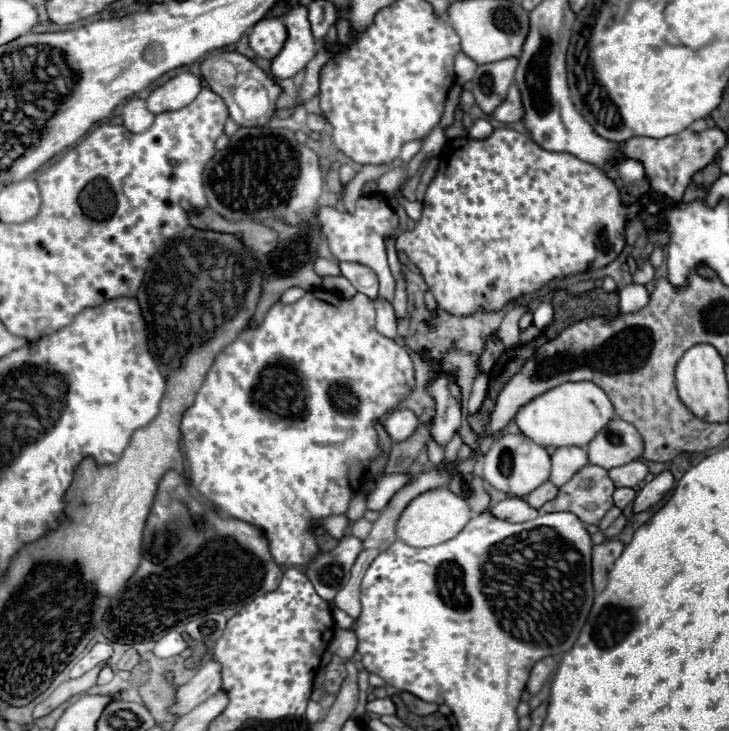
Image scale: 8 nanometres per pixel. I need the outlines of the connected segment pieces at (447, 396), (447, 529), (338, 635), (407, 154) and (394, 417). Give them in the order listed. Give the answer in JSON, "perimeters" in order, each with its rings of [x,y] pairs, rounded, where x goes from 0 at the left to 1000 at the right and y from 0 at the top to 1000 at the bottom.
{"perimeters":[[[[602,514],[591,523],[588,534],[599,547],[591,599],[602,610],[610,610],[627,594],[632,580],[632,534],[616,514]]],[[[605,665],[605,668],[594,668],[594,670],[586,670],[580,676],[569,679],[558,689],[553,703],[547,706],[542,725],[545,725],[547,739],[553,739],[556,744],[583,750],[583,747],[608,744],[608,741],[619,739],[621,733],[627,733],[638,722],[643,709],[646,709],[646,698],[643,698],[641,687],[632,679],[621,676],[616,668]]],[[[460,862],[460,870],[457,870],[449,889],[454,895],[468,897],[468,900],[481,900],[487,886],[490,886],[490,873],[481,862]]],[[[567,192],[567,194],[558,194],[556,200],[553,200],[553,205],[550,205],[550,219],[553,222],[561,222],[575,205],[578,205],[578,192]]],[[[547,558],[528,569],[525,583],[539,599],[539,605],[550,605],[550,602],[558,602],[569,591],[569,585],[575,583],[575,572],[569,569],[569,564],[558,558]]]]}

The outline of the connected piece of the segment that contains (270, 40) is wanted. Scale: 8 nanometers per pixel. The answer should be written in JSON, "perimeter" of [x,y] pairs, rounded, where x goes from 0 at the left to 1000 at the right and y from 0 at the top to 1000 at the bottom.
{"perimeter":[[[361,25],[342,44],[342,63],[358,79],[377,79],[394,55],[394,38],[383,25]]]}

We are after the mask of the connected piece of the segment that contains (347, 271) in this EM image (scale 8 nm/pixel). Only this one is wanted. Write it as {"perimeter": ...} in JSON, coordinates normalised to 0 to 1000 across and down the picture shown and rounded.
{"perimeter":[[[468,358],[468,375],[481,386],[481,389],[517,389],[517,378],[514,372],[509,372],[509,367],[498,364],[498,361],[484,361],[484,358]]]}

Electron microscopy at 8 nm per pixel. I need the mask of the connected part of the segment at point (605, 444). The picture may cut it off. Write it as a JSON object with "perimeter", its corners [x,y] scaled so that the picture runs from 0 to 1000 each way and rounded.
{"perimeter":[[[838,572],[835,580],[808,605],[808,632],[830,643],[863,635],[882,621],[882,602],[868,580]]]}

